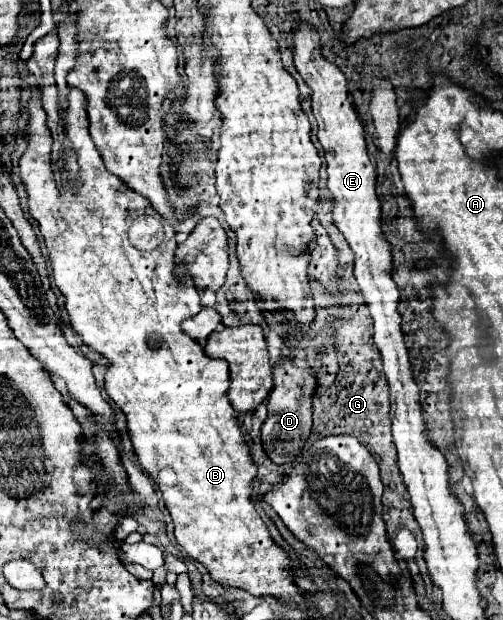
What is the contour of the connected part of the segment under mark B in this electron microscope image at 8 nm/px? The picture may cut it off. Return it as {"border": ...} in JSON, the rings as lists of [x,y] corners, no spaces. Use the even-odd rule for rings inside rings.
{"border":[[[69,86],[67,108],[61,110],[63,128],[59,130],[59,138],[65,138],[71,148],[59,152],[57,172],[61,174],[61,184],[57,184],[51,160],[53,132],[47,126],[41,92],[31,88],[31,98],[27,102],[29,126],[23,134],[25,152],[19,158],[19,176],[27,190],[29,214],[37,220],[39,232],[45,240],[53,268],[53,280],[65,298],[69,322],[91,350],[109,360],[105,370],[105,392],[125,412],[137,460],[147,476],[163,492],[165,506],[175,524],[177,544],[193,560],[201,562],[211,578],[223,586],[245,588],[253,596],[275,596],[285,602],[305,604],[301,590],[289,576],[291,562],[287,560],[287,554],[273,542],[267,526],[251,504],[251,480],[257,474],[257,466],[249,456],[245,438],[227,400],[227,362],[211,360],[203,346],[181,330],[181,322],[195,316],[201,310],[201,302],[195,284],[187,276],[177,278],[175,274],[179,264],[175,262],[177,242],[173,240],[173,232],[169,232],[167,240],[151,252],[141,252],[129,242],[127,230],[131,222],[139,214],[155,216],[157,212],[143,196],[129,190],[121,178],[105,168],[89,136],[89,118],[85,106],[85,94]],[[67,154],[77,156],[79,176],[75,186],[71,180],[67,180]]]}

